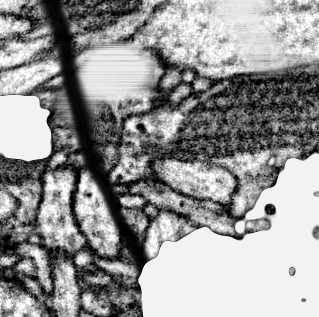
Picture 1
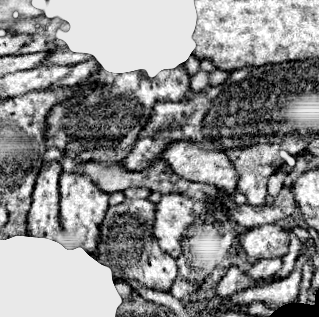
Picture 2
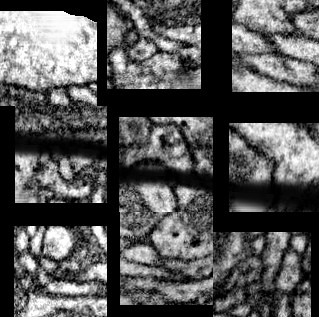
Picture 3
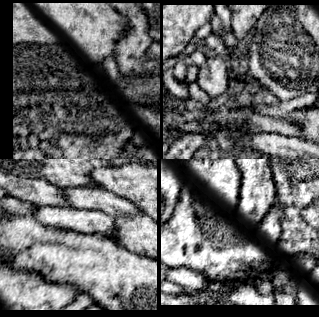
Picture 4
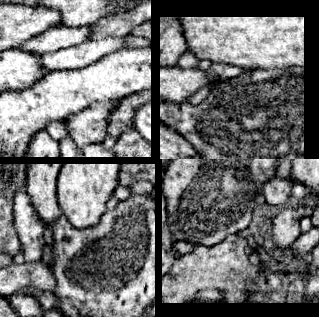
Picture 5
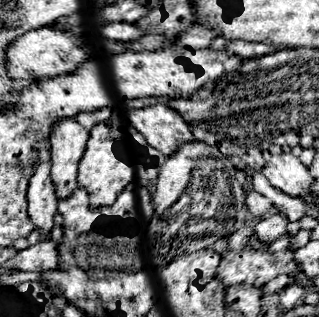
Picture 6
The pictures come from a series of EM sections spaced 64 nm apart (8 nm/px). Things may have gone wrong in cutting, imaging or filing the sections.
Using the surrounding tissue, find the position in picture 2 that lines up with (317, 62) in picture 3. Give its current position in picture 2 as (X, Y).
(15, 69)

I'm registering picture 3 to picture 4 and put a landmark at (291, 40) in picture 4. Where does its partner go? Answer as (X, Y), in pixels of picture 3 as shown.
(128, 194)

